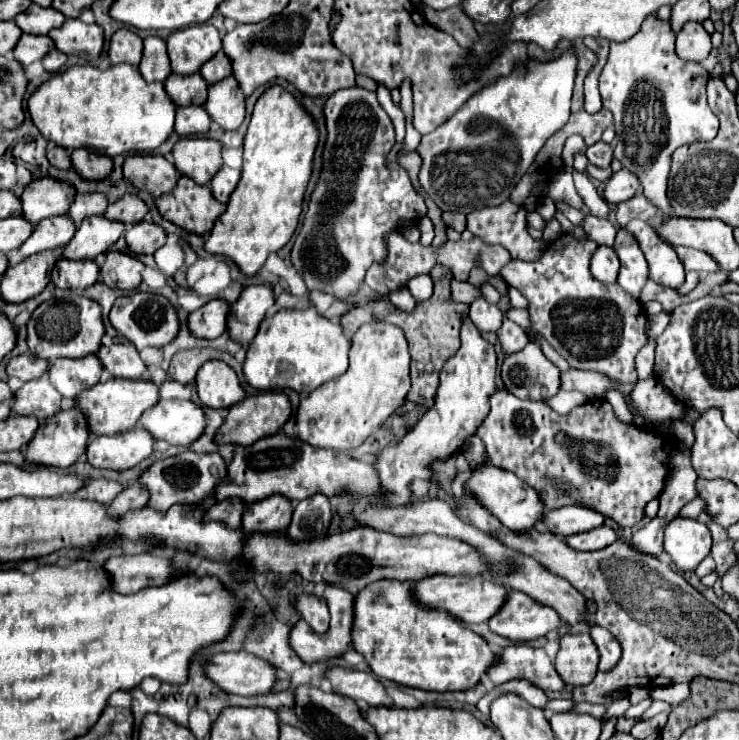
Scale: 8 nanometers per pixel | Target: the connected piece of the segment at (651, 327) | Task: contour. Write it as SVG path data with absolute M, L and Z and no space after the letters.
M666 311L650 317L648 323L646 323L646 337L648 337L648 339L656 339L656 337L666 329L668 321L670 321L670 315L668 315Z

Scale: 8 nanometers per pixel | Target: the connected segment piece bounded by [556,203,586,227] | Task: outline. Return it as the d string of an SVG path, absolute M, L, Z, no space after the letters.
M556 203L556 209L558 211L562 211L574 225L584 225L584 219L586 219L586 213L584 211L580 211L580 209L572 209L572 207L568 207L566 203Z

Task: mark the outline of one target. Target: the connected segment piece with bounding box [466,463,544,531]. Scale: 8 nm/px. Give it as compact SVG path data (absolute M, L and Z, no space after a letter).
M484 463L484 467L478 467L472 473L472 479L468 481L466 489L476 491L476 497L480 497L480 503L484 503L484 507L488 507L488 511L492 511L492 515L496 515L500 523L512 531L532 529L544 515L544 503L540 495L522 479L518 479L516 475L504 469L494 467L492 463Z

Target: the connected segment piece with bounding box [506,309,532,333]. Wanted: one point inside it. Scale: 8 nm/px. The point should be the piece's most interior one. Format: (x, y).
(521, 317)

